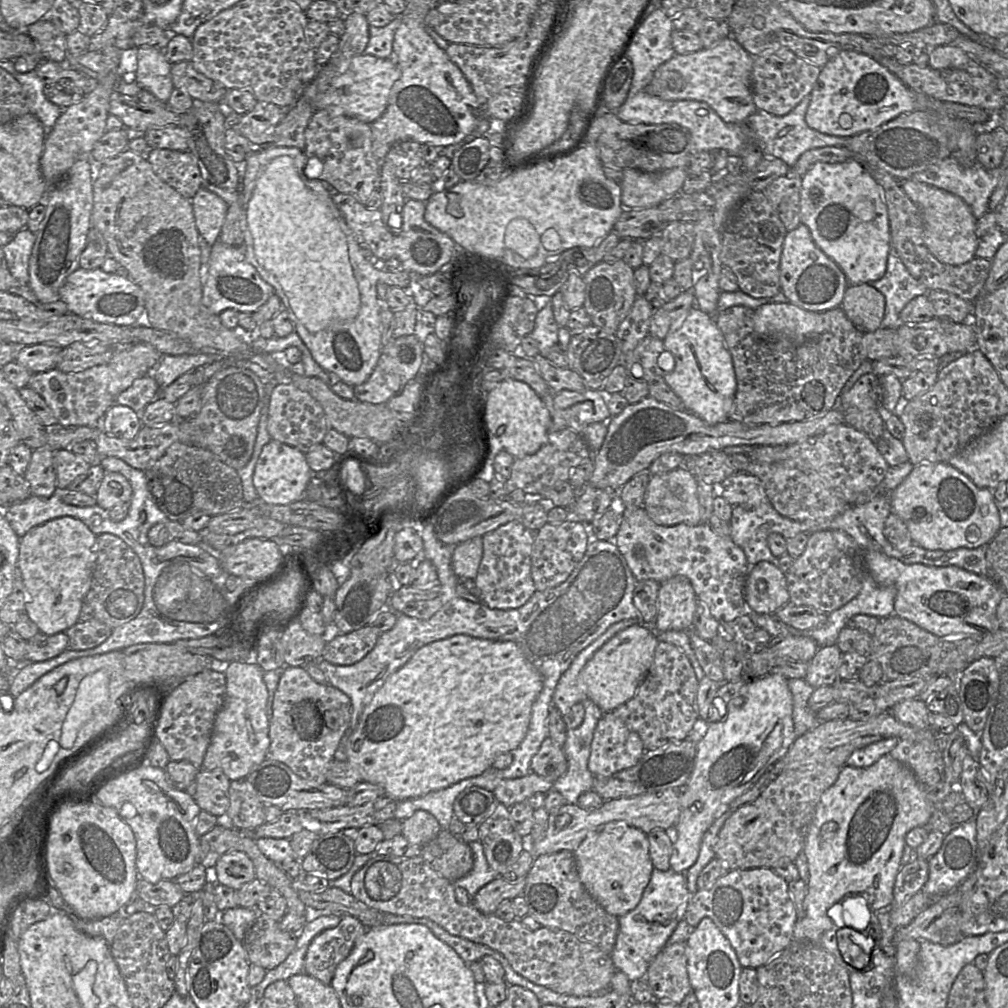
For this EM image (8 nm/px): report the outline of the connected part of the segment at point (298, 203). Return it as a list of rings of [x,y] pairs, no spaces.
[[[280,155],[275,157],[264,168],[262,168],[261,174],[257,179],[252,196],[248,203],[247,225],[253,237],[255,257],[260,265],[273,274],[281,284],[282,294],[279,298],[285,306],[285,309],[288,311],[290,319],[294,322],[296,332],[307,345],[314,359],[327,372],[336,374],[340,380],[350,386],[364,383],[376,367],[382,352],[381,310],[383,307],[383,301],[378,297],[377,284],[378,282],[384,282],[389,286],[408,288],[412,281],[410,273],[405,270],[389,272],[385,269],[378,269],[367,260],[361,252],[361,247],[357,242],[353,231],[349,228],[342,214],[334,204],[332,195],[320,181],[317,181],[317,179],[309,179],[305,175],[303,165],[299,174],[298,162],[290,155]]]

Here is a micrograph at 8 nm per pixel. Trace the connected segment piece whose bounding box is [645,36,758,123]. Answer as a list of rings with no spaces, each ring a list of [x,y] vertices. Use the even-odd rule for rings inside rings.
[[[733,36],[709,48],[685,55],[675,54],[661,64],[645,91],[663,100],[695,100],[707,103],[725,122],[743,123],[758,109],[751,92],[754,57]]]

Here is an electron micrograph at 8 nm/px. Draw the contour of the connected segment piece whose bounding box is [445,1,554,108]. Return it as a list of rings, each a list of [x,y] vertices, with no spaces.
[[[547,1],[540,2],[526,33],[500,47],[478,47],[458,43],[449,44],[445,50],[446,54],[459,67],[483,108],[485,108],[485,103],[491,97],[504,89],[519,89],[522,86],[529,62],[545,36],[553,13],[553,3]]]

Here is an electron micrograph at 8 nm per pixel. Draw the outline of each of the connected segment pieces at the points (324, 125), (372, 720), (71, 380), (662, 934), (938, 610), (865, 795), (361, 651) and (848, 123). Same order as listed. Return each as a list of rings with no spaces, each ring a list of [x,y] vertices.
[[[330,105],[314,112],[306,128],[305,139],[305,156],[316,156],[323,161],[324,169],[319,179],[367,206],[371,193],[380,188],[381,182],[381,162],[373,153],[371,124],[348,117],[342,107]]]
[[[457,634],[422,646],[396,672],[391,674],[384,685],[367,702],[355,731],[345,746],[347,761],[361,774],[362,781],[383,787],[386,796],[401,802],[422,797],[430,792],[449,787],[461,780],[480,776],[492,768],[495,759],[515,750],[525,738],[531,719],[534,701],[543,687],[538,670],[527,660],[521,648],[513,641],[499,641]]]
[[[135,343],[116,354],[108,363],[96,365],[80,372],[65,373],[57,368],[32,374],[27,386],[37,392],[52,410],[62,427],[100,425],[117,397],[132,383],[149,373],[163,354],[149,343]]]
[[[653,868],[650,881],[638,905],[619,917],[619,931],[611,954],[616,971],[626,974],[631,982],[646,979],[649,965],[666,945],[678,923],[684,919],[691,896],[687,889],[685,873]]]
[[[864,550],[863,559],[864,568],[877,584],[894,586],[897,589],[894,614],[913,622],[928,632],[945,640],[955,641],[972,635],[984,635],[1000,628],[996,618],[996,609],[1002,598],[1007,595],[986,576],[977,575],[957,566],[905,564],[876,550]]]
[[[889,754],[867,768],[845,764],[836,782],[822,794],[807,828],[803,851],[808,862],[809,881],[803,903],[804,916],[796,921],[793,940],[819,944],[822,935],[836,925],[828,911],[850,896],[865,898],[871,917],[877,916],[883,908],[890,909],[894,904],[896,877],[904,866],[905,836],[915,827],[925,827],[938,808],[939,805],[930,801],[927,789],[919,783],[911,769]]]
[[[369,624],[347,634],[339,633],[326,643],[322,658],[335,665],[355,664],[373,649],[380,634]]]
[[[841,51],[821,68],[810,93],[805,121],[818,132],[849,138],[874,130],[903,113],[916,111],[915,93],[870,56]]]

